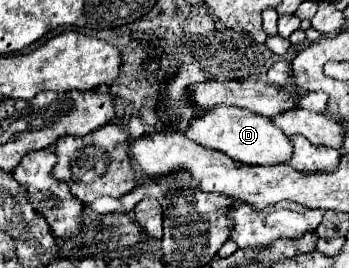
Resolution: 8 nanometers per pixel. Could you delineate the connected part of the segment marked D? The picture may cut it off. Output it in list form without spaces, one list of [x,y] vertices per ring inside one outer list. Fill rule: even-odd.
[[[214,106],[206,112],[200,112],[184,132],[190,140],[194,140],[200,146],[218,150],[228,154],[236,162],[246,162],[250,166],[270,166],[270,164],[282,164],[292,154],[292,144],[276,128],[272,122],[268,122],[266,116],[250,114],[242,108],[232,106]]]

